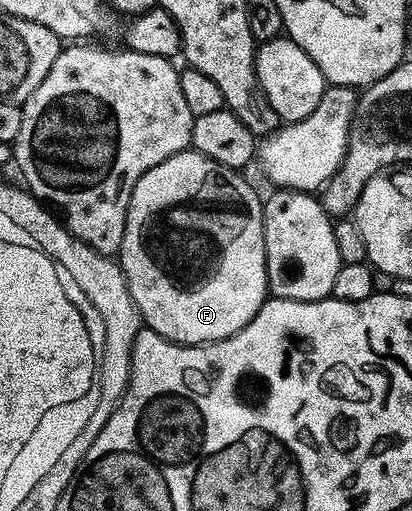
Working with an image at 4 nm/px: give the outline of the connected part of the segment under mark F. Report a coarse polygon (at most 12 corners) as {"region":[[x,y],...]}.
{"region":[[180,150],[135,184],[119,265],[184,346],[267,300],[263,198]]}

